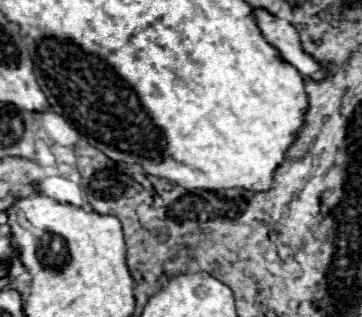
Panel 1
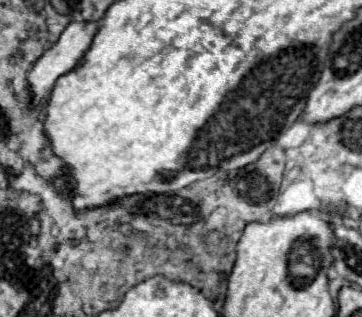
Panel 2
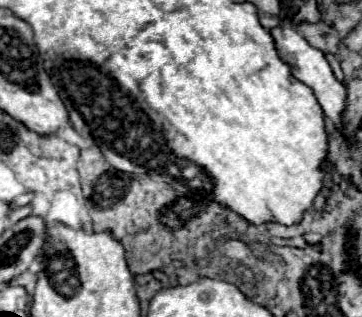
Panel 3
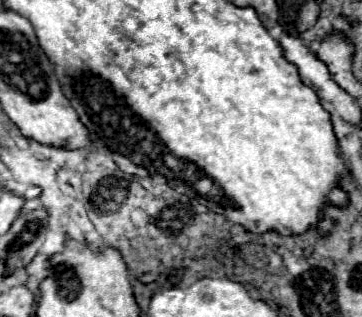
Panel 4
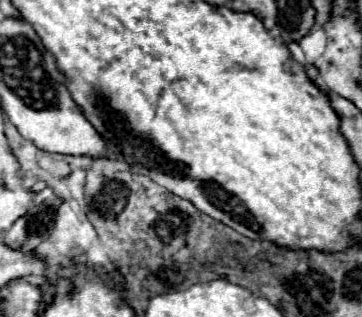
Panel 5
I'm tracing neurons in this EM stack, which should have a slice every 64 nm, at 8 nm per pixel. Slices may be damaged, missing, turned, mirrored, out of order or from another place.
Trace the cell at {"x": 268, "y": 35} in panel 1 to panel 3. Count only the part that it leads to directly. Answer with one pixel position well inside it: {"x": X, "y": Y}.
{"x": 312, "y": 67}

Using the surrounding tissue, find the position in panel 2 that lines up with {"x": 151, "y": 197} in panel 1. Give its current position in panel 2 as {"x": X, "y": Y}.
{"x": 210, "y": 197}

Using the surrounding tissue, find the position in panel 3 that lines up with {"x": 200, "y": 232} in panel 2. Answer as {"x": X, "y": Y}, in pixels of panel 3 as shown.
{"x": 161, "y": 232}

